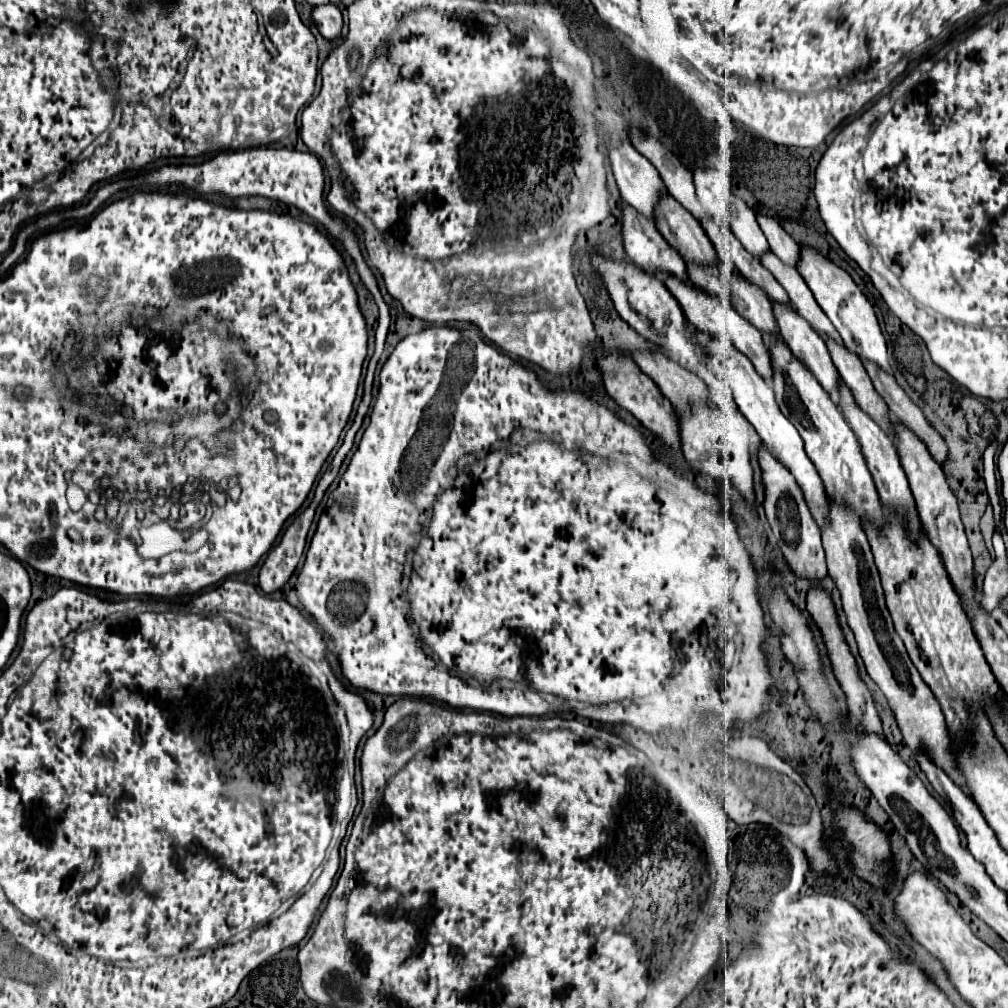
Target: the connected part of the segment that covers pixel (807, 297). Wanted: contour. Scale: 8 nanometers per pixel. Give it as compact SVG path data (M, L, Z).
M768 250L768 254L764 254L764 266L768 266L768 270L780 282L780 286L784 286L792 304L800 310L800 314L804 314L804 318L808 318L808 322L812 322L816 332L820 332L820 334L826 332L836 342L840 342L840 336L836 334L836 328L832 326L832 322L828 322L828 316L816 304L816 300L814 300L810 288L806 286L804 278L792 266L780 262L780 258L772 250Z

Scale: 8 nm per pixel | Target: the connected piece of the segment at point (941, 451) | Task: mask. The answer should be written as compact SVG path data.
M862 360L862 362L864 362L864 368L868 370L868 376L872 378L872 384L876 386L876 392L888 404L890 414L896 416L900 422L904 422L928 446L928 450L936 458L936 462L944 464L944 460L948 458L946 442L928 424L924 414L920 412L920 408L906 396L906 392L896 384L896 380L886 370L882 370L878 364L874 364L870 360Z

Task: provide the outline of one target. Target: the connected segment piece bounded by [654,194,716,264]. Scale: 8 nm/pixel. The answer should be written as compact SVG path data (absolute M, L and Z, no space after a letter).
M670 194L656 204L656 226L666 242L680 252L684 260L698 264L716 264L716 250L698 220L680 206Z

